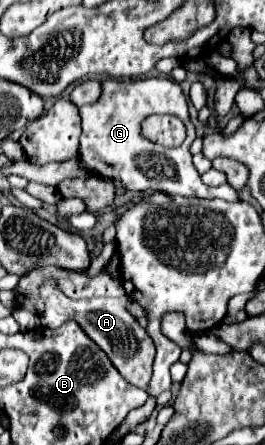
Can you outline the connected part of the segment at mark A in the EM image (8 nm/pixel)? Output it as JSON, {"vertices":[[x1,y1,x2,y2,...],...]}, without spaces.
{"vertices":[[54,282,44,284,40,288,40,296,46,298,46,310,40,316,42,326,58,328,66,320,76,320,82,326,82,330,106,352,106,356,110,358,114,368,118,368,118,372,124,376,124,380,146,390,150,376,152,376,152,362,154,362,156,348,154,348,154,342,150,340,150,336,146,334,146,330,136,322,136,318,132,314,128,314,126,296,70,300,54,286]]}

